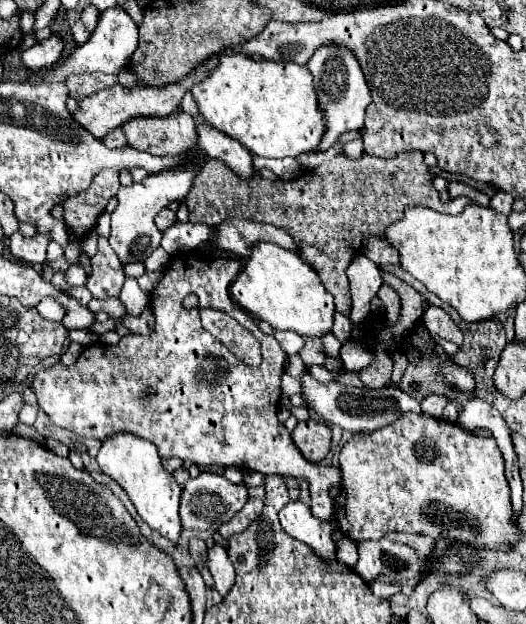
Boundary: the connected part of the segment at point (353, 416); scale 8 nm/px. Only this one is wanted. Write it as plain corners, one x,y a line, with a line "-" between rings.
299,356
287,358
285,372
289,372
293,378
297,378
301,382
301,396
303,396
307,408
313,408
327,424
341,426
343,430
349,430
349,432
379,430
379,428
395,422
395,418
399,418
401,414
413,410
411,406
419,406
419,402
415,398
411,398
409,394
395,390
395,388
361,390
355,386
343,386
341,382
323,384
309,374
309,366
303,364
303,360

